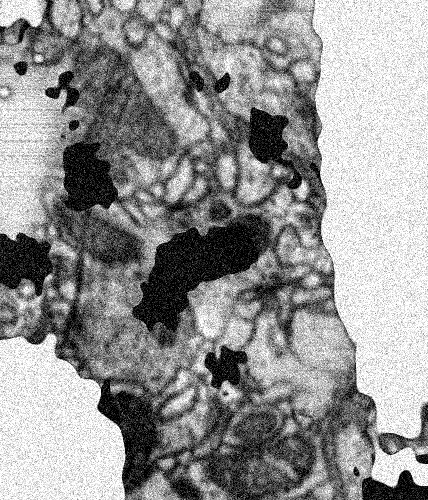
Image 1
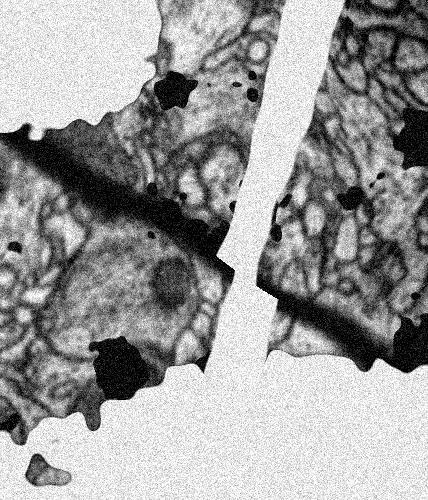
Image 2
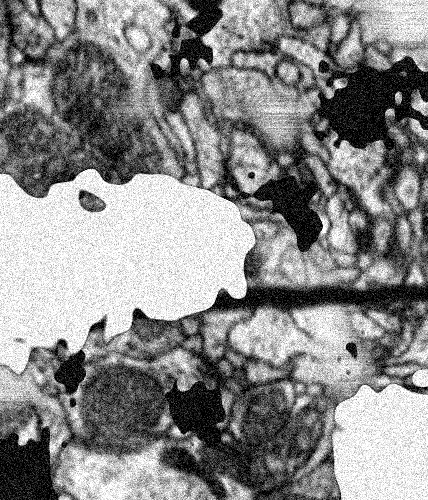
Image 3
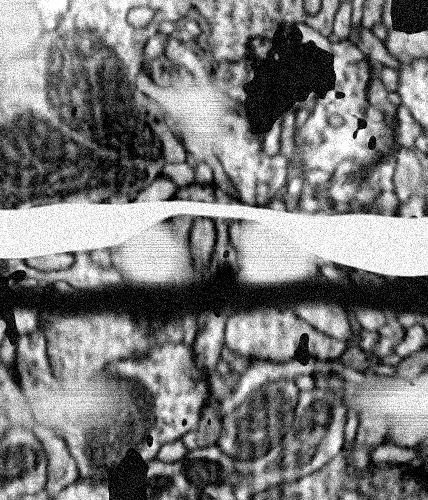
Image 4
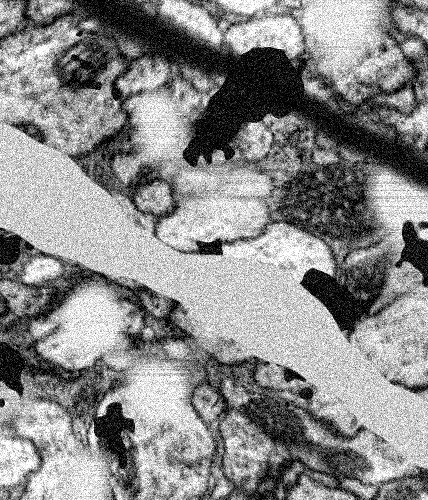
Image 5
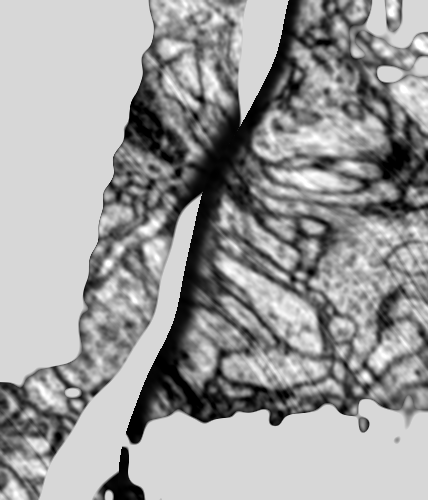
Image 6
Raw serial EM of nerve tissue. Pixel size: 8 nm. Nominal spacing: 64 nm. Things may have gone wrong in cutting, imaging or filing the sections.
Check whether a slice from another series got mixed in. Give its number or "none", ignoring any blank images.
5

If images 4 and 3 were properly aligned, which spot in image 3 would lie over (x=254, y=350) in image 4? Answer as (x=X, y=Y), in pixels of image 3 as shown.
(x=255, y=353)

